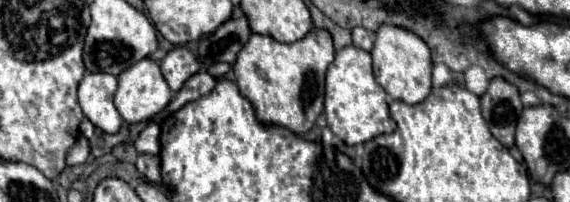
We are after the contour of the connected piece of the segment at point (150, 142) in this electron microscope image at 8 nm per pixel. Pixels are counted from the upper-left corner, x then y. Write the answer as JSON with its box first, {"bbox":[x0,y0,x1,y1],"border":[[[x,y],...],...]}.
{"bbox":[134,123,160,155],"border":[[[150,123],[134,141],[134,149],[140,155],[158,155],[160,153],[160,127],[156,123]]]}

